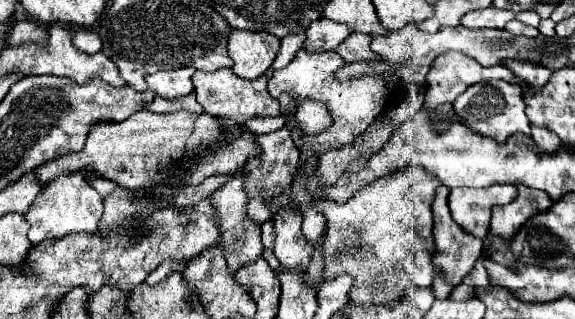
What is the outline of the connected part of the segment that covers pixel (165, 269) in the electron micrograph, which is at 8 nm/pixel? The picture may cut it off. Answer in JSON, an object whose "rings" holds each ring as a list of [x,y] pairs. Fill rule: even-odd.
{"rings":[[[167,260],[167,262],[163,262],[163,264],[147,278],[147,282],[149,282],[149,286],[155,286],[155,284],[159,284],[163,278],[167,278],[169,274],[173,274],[175,270],[177,270],[177,272],[183,272],[183,268],[185,268],[185,262],[183,262],[183,260],[181,260],[181,262]]]}

